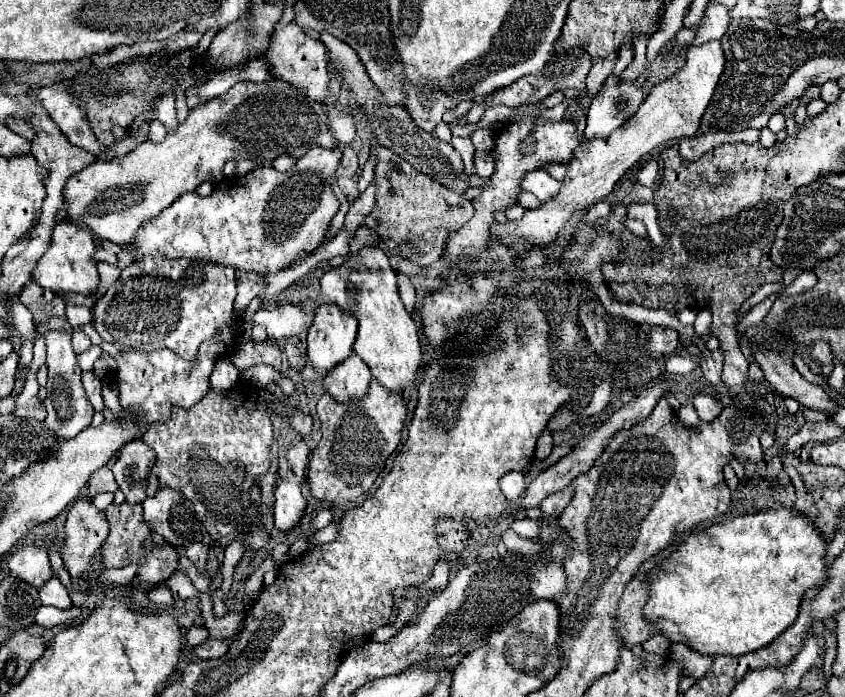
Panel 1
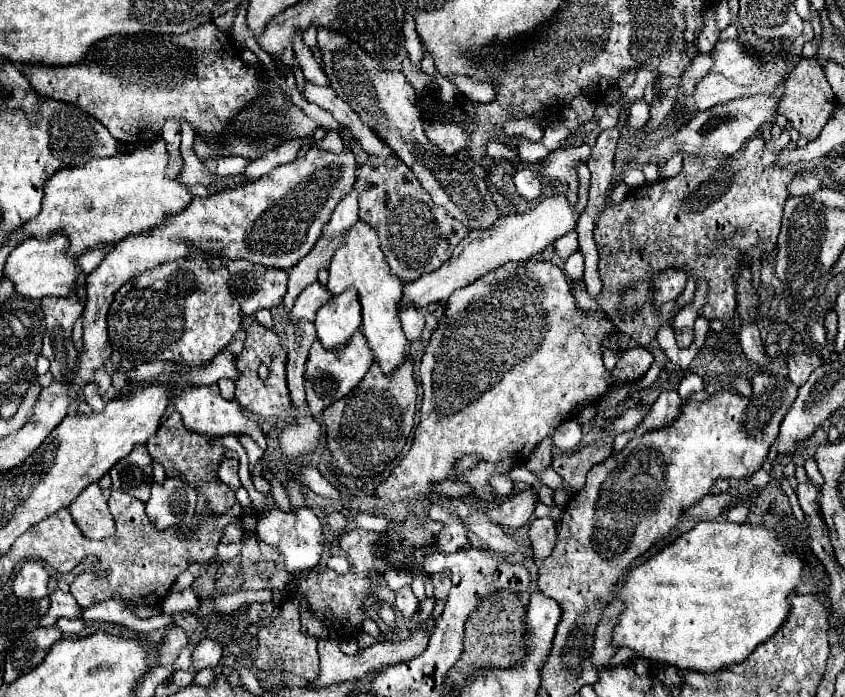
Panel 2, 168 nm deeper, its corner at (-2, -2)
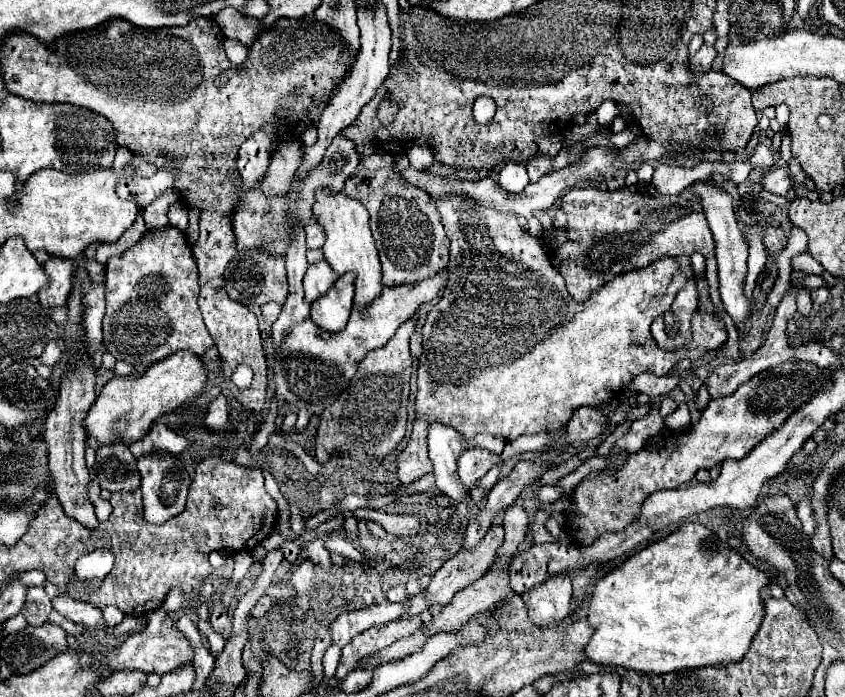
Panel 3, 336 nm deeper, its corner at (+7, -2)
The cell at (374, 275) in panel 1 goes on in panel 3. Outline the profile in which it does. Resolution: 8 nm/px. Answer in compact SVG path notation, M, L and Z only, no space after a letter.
M316 193L316 203L314 203L314 217L316 221L322 223L326 229L326 243L324 243L324 259L330 263L330 267L338 273L344 275L346 271L356 273L356 297L354 297L354 307L362 311L366 305L370 305L382 291L382 269L380 269L380 259L378 251L374 245L374 237L370 233L370 223L368 223L368 213L366 207L360 201L346 199L346 195L340 193Z

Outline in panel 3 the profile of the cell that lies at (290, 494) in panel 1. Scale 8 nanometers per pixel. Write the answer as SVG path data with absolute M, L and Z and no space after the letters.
M314 539L314 541L304 543L304 553L306 553L306 557L308 557L312 563L318 563L318 565L322 565L322 567L328 567L328 565L330 565L330 553L326 551L322 539Z

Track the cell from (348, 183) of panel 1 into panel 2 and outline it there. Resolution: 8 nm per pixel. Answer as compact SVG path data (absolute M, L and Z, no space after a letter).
M353 189L335 207L329 223L323 227L323 237L337 237L337 235L345 233L347 229L351 229L357 223L357 219L359 219L357 209L359 209L359 205L357 205L357 191Z

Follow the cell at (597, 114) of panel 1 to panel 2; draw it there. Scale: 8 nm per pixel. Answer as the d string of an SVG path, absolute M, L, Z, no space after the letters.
M581 145L581 147L569 149L569 151L567 149L555 149L537 165L527 165L527 167L539 171L541 177L567 183L569 204L575 206L578 201L577 169L575 167L585 163L589 155L591 155L589 145Z

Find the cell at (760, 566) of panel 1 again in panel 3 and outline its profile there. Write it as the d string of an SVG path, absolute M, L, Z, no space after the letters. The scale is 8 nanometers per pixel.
M684 523L678 531L638 551L622 567L610 571L596 583L588 613L588 621L594 627L594 635L586 649L588 659L654 675L736 663L744 657L752 637L760 629L764 619L760 591L768 583L770 575L766 571L750 565L738 551L718 541L704 525Z

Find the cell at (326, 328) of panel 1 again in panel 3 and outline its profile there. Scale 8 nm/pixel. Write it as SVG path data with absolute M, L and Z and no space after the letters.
M354 273L338 277L332 289L312 303L312 323L328 333L338 333L346 327L354 299Z

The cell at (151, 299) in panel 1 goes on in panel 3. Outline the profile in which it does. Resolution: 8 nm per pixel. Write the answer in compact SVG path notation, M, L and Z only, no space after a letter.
M166 227L166 229L152 229L146 231L144 237L130 247L124 255L114 257L106 263L106 315L102 319L104 331L104 345L108 353L114 355L116 361L124 361L130 365L144 363L152 365L162 361L176 351L192 351L194 355L204 355L212 345L214 339L202 321L202 313L198 307L198 267L194 255L188 247L186 235L180 229Z

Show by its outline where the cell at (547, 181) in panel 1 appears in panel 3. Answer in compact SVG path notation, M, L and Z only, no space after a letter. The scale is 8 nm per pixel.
M506 163L504 169L498 173L498 183L508 193L520 193L528 185L528 173L526 167L520 163Z

